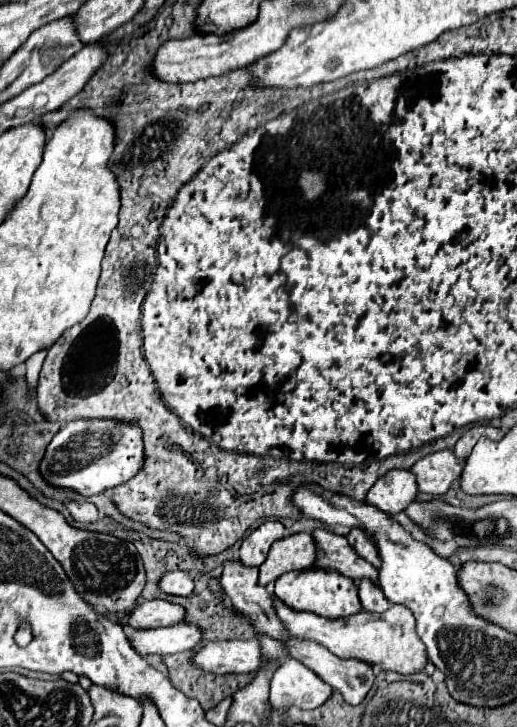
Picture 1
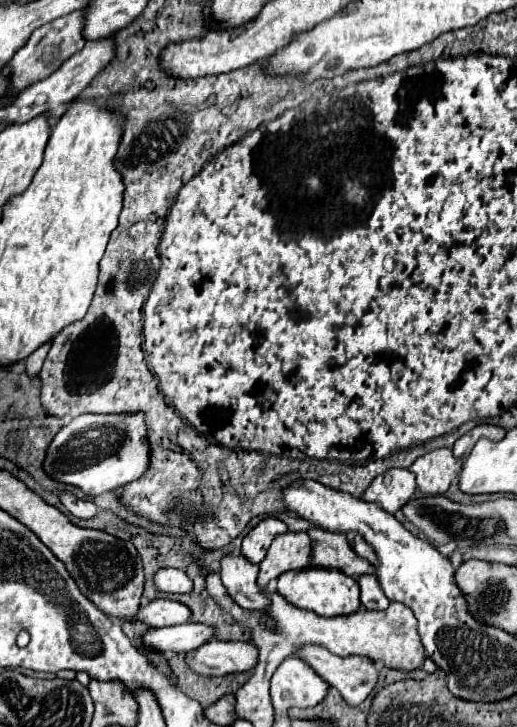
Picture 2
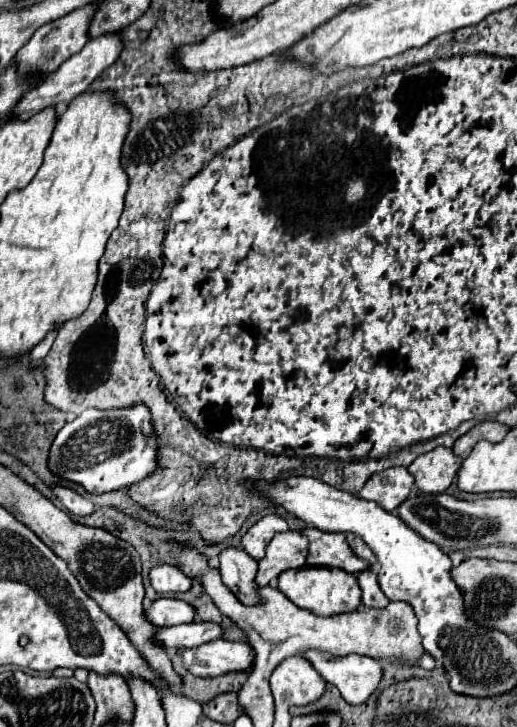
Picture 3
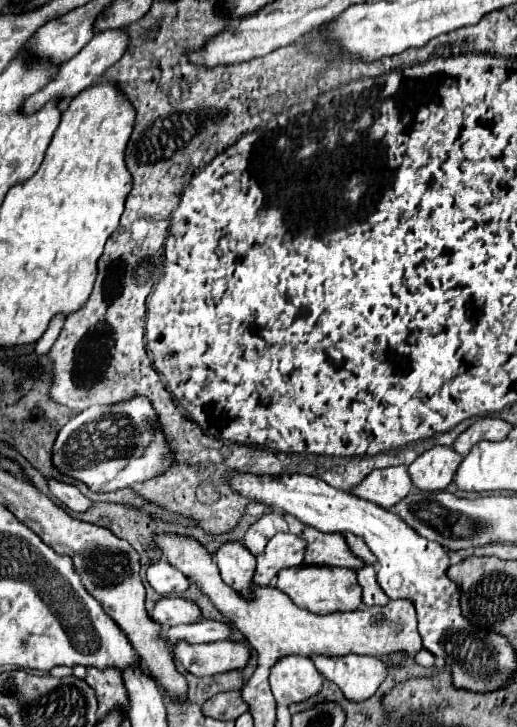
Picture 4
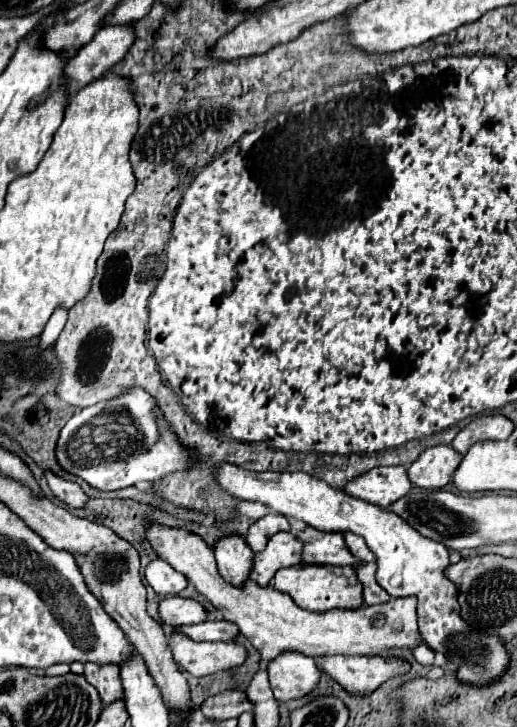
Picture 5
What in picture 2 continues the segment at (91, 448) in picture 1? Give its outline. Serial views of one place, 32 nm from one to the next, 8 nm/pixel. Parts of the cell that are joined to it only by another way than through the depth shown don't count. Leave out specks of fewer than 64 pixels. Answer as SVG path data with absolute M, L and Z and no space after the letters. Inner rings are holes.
M120 412L120 414L84 414L74 420L70 420L52 440L48 448L48 456L44 460L44 470L54 476L58 482L72 484L84 490L88 496L98 496L116 488L122 488L124 484L130 484L132 480L140 478L150 464L150 448L144 440L144 434L140 436L140 428L144 428L144 412Z

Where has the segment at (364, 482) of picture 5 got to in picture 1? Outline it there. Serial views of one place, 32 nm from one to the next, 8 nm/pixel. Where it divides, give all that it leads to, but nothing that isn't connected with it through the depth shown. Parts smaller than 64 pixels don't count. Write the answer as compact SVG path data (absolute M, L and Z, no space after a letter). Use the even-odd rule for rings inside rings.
M390 470L368 490L366 502L394 516L416 498L416 478L410 470Z

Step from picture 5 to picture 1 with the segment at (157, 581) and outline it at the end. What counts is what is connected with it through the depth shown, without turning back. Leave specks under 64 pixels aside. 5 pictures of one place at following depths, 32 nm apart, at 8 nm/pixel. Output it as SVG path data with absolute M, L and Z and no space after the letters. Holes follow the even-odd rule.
M182 570L164 572L158 586L164 594L178 594L178 596L190 596L194 590L192 576L188 572L182 572Z

